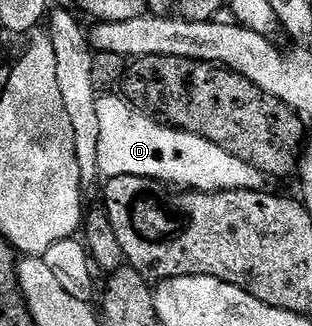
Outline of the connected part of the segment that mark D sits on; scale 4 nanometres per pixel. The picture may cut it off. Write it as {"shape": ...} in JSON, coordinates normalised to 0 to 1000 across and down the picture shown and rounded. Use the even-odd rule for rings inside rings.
{"shape":[[[378,288],[314,294],[308,353],[321,359],[321,460],[314,521],[330,543],[471,540],[583,583],[705,589],[715,580],[792,577],[837,589],[859,546],[821,509],[795,509],[753,479],[734,479],[692,436],[667,436],[580,393],[535,393],[442,340]]]}

